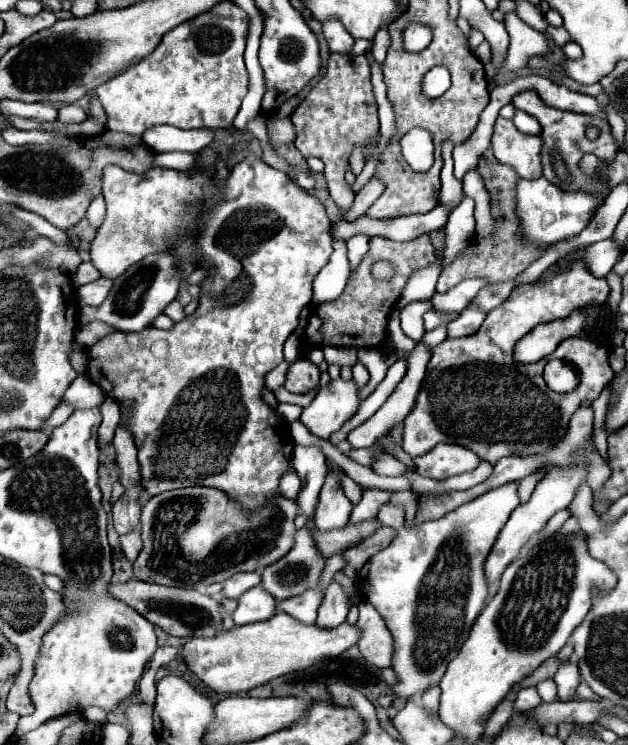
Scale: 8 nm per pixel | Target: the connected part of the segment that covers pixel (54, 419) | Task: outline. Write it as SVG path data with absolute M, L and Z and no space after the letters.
M61 402L61 404L55 408L55 412L51 414L51 418L47 420L47 428L55 428L55 426L63 424L63 422L71 416L71 412L73 412L73 406L67 404L67 402Z

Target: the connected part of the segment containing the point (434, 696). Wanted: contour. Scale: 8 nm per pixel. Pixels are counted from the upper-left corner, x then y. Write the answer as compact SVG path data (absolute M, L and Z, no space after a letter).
M429 686L425 690L425 694L421 696L421 702L423 702L423 706L427 710L433 710L435 712L439 708L439 686Z

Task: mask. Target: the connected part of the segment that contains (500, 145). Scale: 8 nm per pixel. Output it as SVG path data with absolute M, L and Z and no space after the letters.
M497 118L493 132L493 154L501 164L509 164L521 178L535 180L543 176L541 164L541 136L523 134L515 128L513 120Z

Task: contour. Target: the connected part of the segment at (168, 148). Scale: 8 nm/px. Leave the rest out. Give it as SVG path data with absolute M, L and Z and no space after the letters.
M157 126L143 134L153 152L199 152L211 142L211 130L181 130L173 126Z

